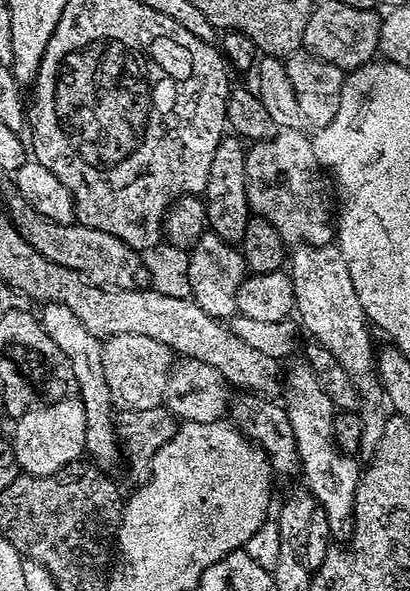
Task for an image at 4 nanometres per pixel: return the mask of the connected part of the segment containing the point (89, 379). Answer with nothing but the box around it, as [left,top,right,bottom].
[39,303,119,470]

